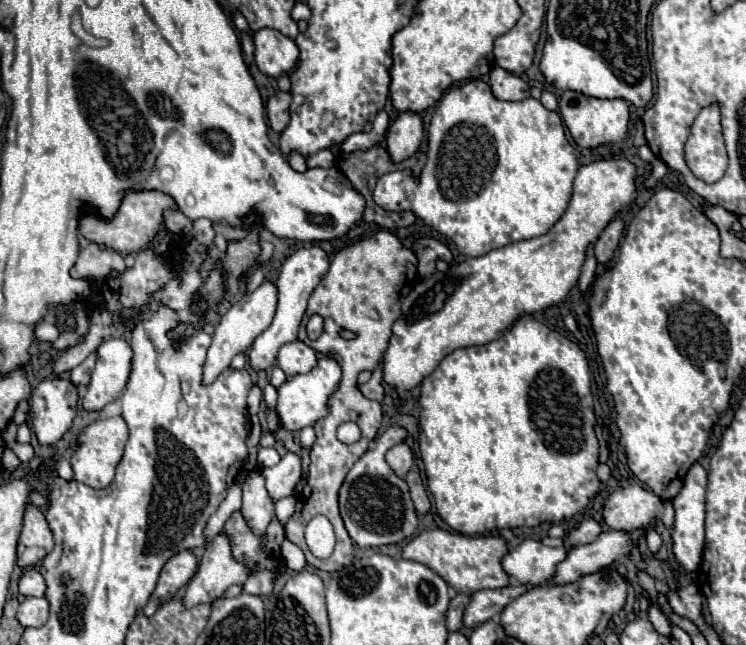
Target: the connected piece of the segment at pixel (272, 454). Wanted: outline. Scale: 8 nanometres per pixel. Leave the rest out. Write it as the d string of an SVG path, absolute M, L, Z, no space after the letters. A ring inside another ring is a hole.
M262 447L260 449L260 453L258 453L258 465L260 467L274 467L278 461L280 461L280 455L274 447L266 447L266 449Z

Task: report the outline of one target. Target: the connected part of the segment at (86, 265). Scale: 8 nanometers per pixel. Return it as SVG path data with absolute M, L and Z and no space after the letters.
M90 243L80 251L76 265L70 269L74 279L104 279L110 271L122 271L124 259L112 249L100 249L96 243Z

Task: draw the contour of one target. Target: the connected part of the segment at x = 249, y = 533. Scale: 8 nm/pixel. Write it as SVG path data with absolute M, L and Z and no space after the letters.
M234 511L226 521L222 535L230 539L234 559L246 565L250 573L256 573L262 569L280 571L280 575L286 573L286 569L280 567L284 527L276 517L270 521L264 535L256 535L248 525L246 517L242 515L242 511Z

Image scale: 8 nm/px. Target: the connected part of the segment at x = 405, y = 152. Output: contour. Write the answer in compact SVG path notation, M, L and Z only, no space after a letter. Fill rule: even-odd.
M400 113L398 119L388 127L386 151L394 163L400 163L414 155L424 137L422 119L418 113Z

